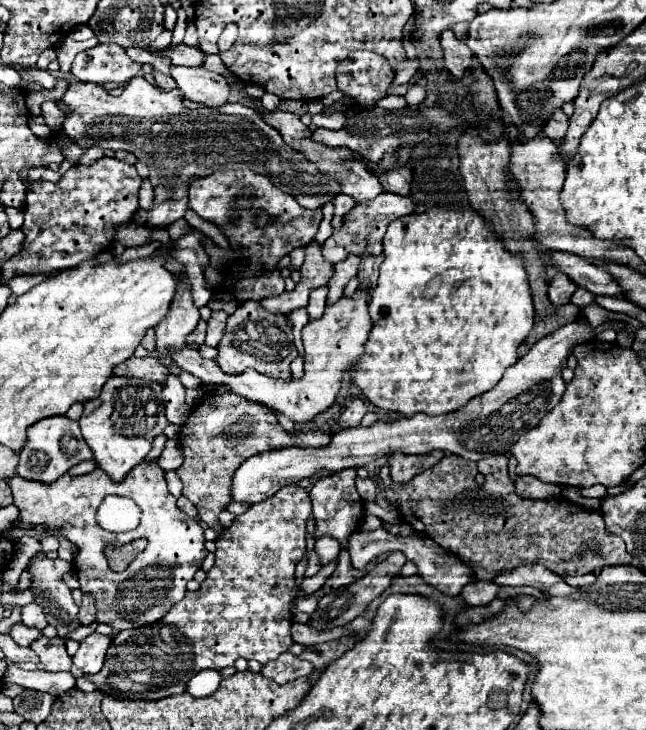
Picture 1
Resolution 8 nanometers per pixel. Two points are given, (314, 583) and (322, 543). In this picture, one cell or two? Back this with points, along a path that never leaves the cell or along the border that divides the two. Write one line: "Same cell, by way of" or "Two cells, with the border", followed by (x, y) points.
Two cells, with the border (322, 567), (329, 565), (330, 563), (333, 563), (337, 560)

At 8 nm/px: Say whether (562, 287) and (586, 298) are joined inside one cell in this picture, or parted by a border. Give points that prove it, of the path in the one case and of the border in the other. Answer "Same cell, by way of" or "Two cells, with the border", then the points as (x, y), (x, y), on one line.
Two cells, with the border (570, 303), (574, 291), (577, 290), (578, 286)

